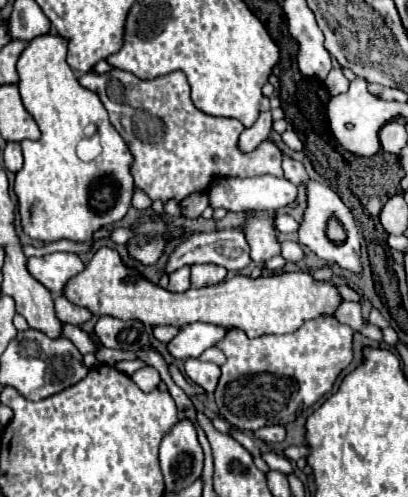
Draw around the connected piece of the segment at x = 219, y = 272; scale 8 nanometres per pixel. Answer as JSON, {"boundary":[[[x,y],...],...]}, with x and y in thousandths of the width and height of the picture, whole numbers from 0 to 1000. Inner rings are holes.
{"boundary":[[[468,533],[468,573],[493,581],[507,573],[532,573],[551,561],[556,541],[537,533]]]}

